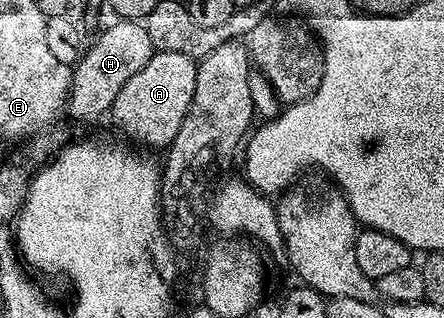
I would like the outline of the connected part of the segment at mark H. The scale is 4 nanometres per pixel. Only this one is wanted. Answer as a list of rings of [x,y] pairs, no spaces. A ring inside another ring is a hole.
[[[114,19],[110,28],[105,28],[97,36],[97,41],[90,43],[81,53],[81,59],[72,65],[73,81],[69,87],[69,102],[67,105],[68,119],[97,120],[108,113],[113,107],[119,90],[147,62],[151,62],[154,46],[151,34],[147,34],[144,23],[139,20]]]

